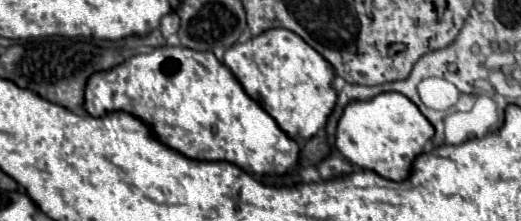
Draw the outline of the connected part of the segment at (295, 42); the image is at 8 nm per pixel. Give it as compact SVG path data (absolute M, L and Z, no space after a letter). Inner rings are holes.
M276 27L262 31L250 41L236 43L224 53L224 65L232 69L244 91L258 101L290 137L314 137L324 129L336 105L336 89L332 87L334 67L294 31Z

